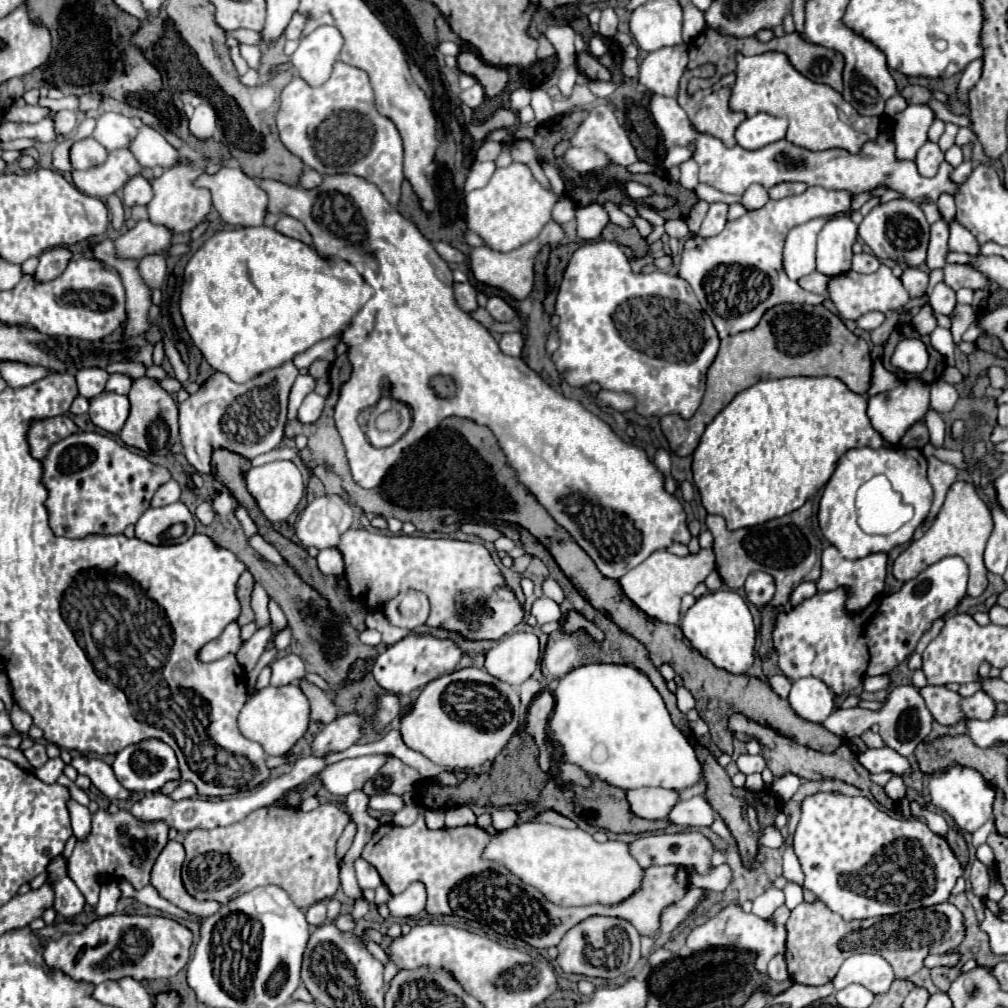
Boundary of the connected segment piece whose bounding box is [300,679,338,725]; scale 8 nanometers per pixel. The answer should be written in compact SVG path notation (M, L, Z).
M306 679L300 681L300 687L302 687L304 695L306 695L308 701L310 701L310 719L312 719L312 721L324 723L324 725L336 721L338 709L336 709L336 705L332 703L332 699L328 697L326 691L318 689L316 685L308 683Z

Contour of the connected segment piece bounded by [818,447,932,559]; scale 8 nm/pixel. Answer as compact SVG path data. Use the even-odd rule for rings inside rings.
M882 447L882 449L850 449L846 451L830 477L830 481L824 487L820 505L818 505L818 525L822 535L848 559L860 559L868 557L872 553L888 553L898 545L904 545L912 539L914 531L924 523L928 511L932 505L932 487L926 479L926 457L920 449L904 449L904 447ZM874 475L886 475L892 483L892 489L902 493L904 501L914 507L914 517L902 525L898 531L890 535L868 535L864 533L856 523L856 509L854 509L854 497L860 487L860 483L872 479Z

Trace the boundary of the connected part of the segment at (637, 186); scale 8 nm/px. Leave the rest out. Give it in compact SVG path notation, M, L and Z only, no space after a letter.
M629 181L624 186L626 195L633 201L641 201L652 194L651 189L635 181Z

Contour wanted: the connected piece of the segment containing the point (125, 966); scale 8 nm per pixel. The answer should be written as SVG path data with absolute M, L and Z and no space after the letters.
M110 915L104 919L96 919L82 933L68 933L62 935L60 939L52 939L44 949L44 959L48 965L62 969L66 975L74 977L76 981L90 981L94 985L108 979L116 981L126 975L138 981L148 981L148 979L174 977L180 969L184 969L190 957L190 943L192 943L192 933L172 919L148 917L148 915Z

